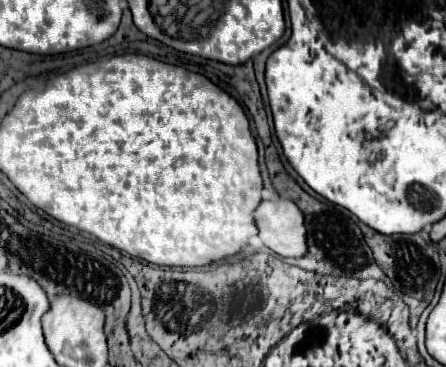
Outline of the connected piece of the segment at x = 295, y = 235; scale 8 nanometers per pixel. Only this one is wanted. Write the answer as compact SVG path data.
M261 201L253 211L253 219L259 239L273 253L281 257L301 257L305 253L305 225L293 201Z

